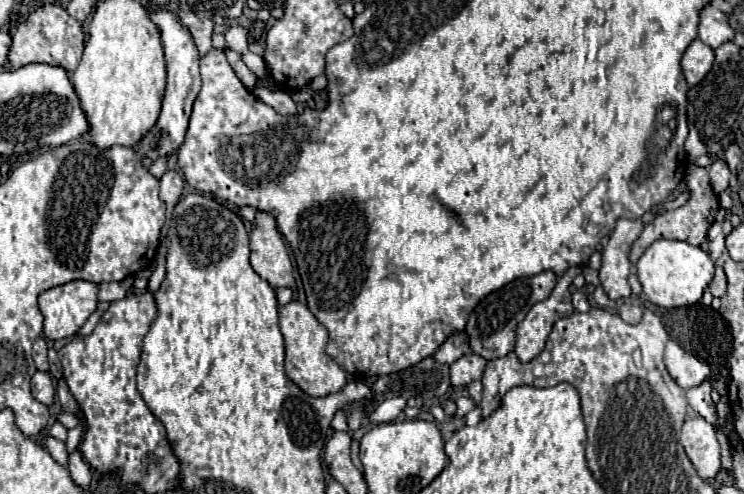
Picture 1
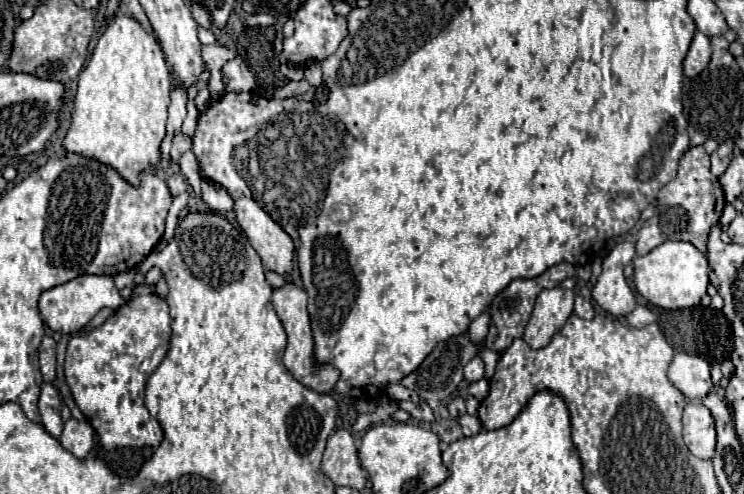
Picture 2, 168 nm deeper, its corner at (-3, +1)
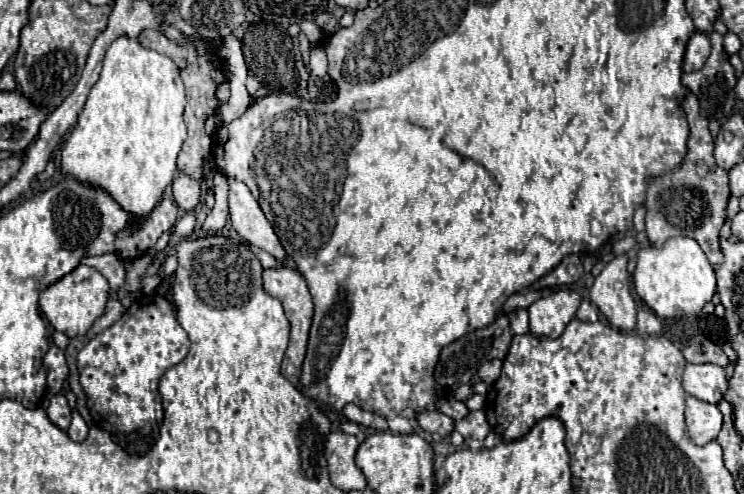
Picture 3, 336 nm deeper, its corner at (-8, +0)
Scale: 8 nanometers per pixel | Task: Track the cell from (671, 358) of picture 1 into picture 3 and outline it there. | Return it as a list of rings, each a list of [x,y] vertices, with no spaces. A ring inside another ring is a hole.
[[[688,364],[682,378],[684,390],[698,400],[718,404],[728,390],[728,376],[724,368],[714,364]]]

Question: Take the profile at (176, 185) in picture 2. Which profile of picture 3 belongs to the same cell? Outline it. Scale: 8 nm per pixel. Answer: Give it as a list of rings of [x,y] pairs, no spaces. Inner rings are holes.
[[[178,172],[178,176],[172,182],[172,194],[174,194],[174,202],[178,208],[182,208],[184,212],[194,212],[196,206],[200,204],[202,186],[196,178],[184,172]]]

